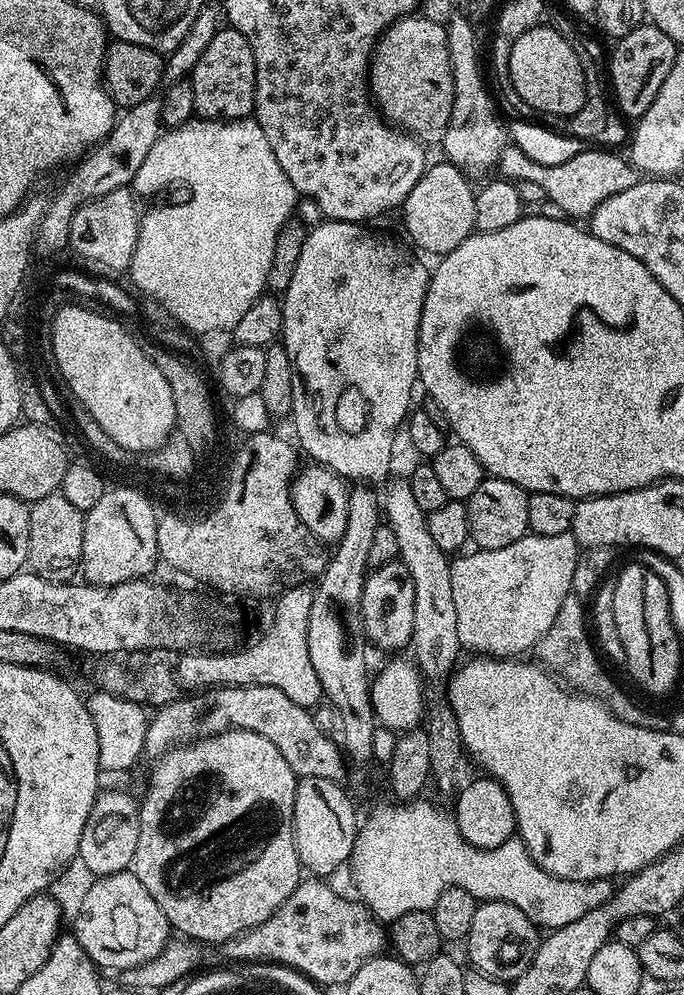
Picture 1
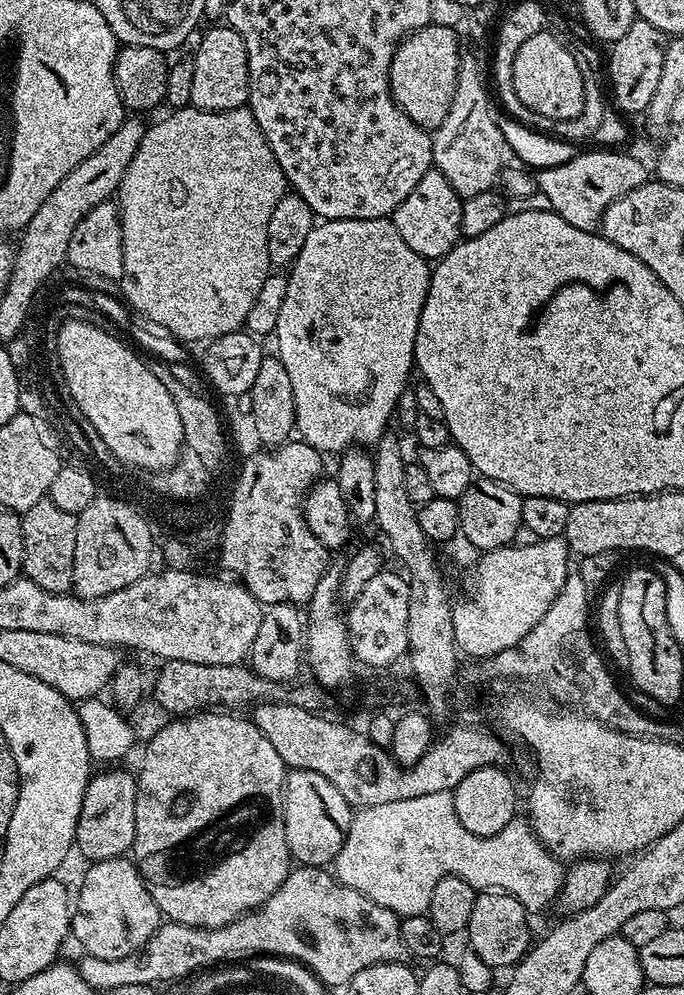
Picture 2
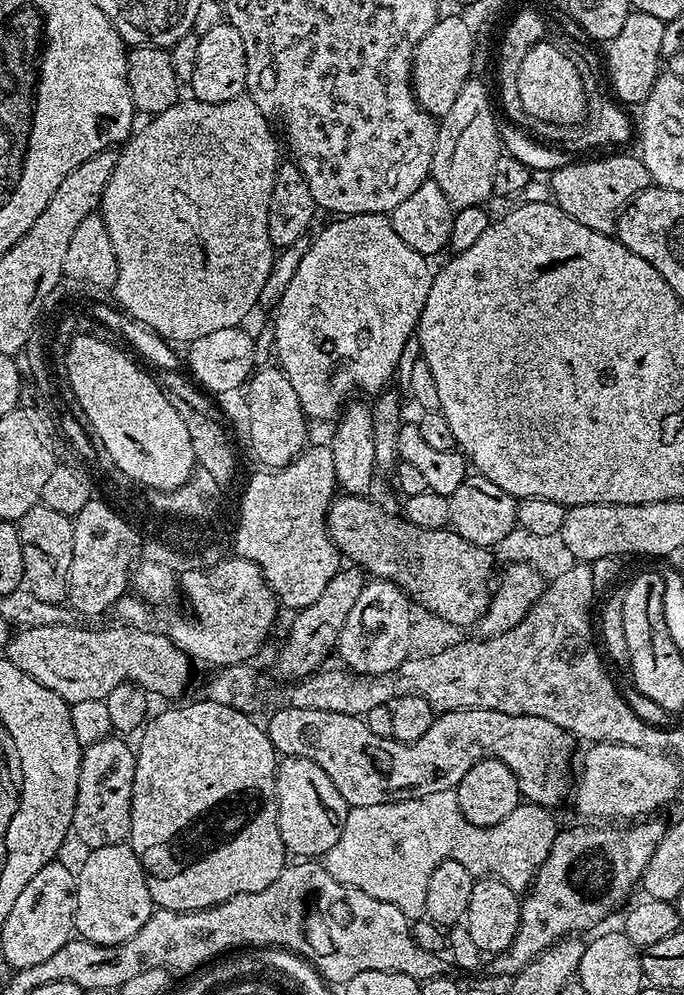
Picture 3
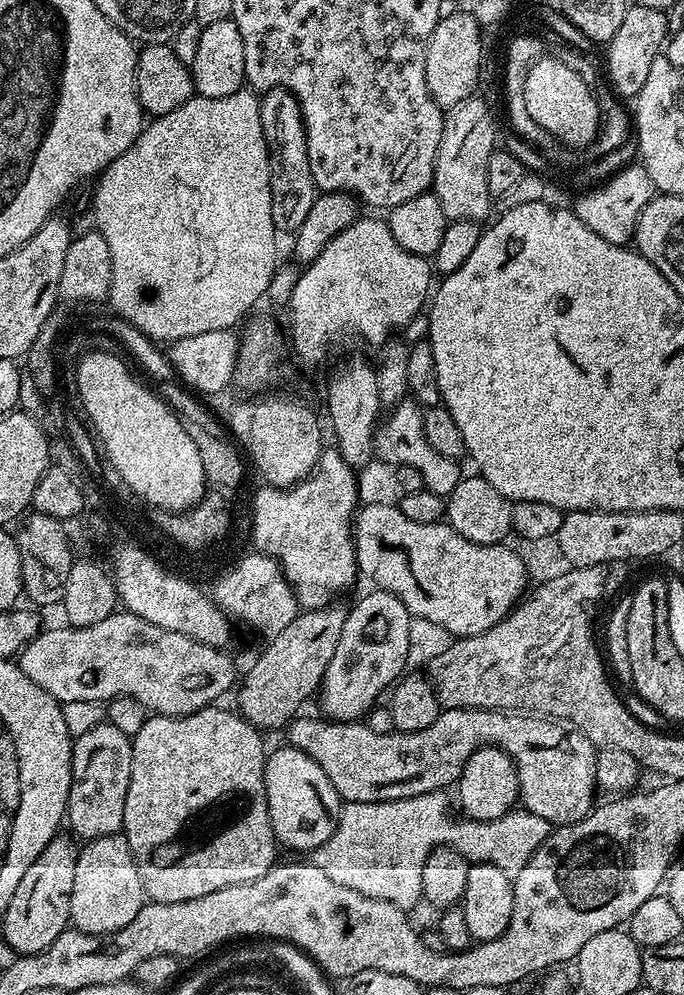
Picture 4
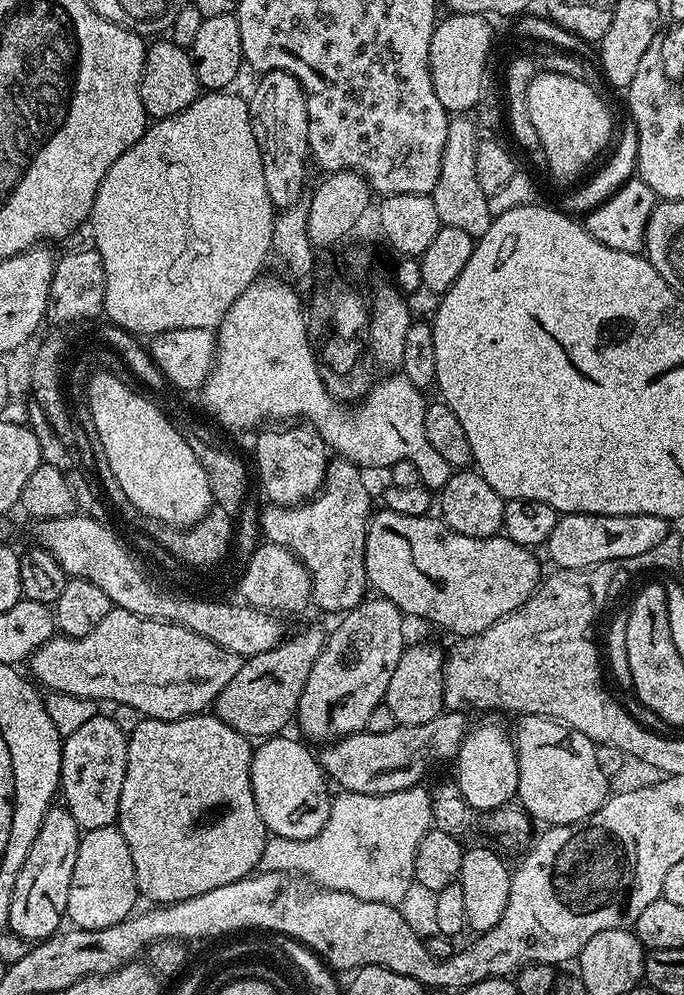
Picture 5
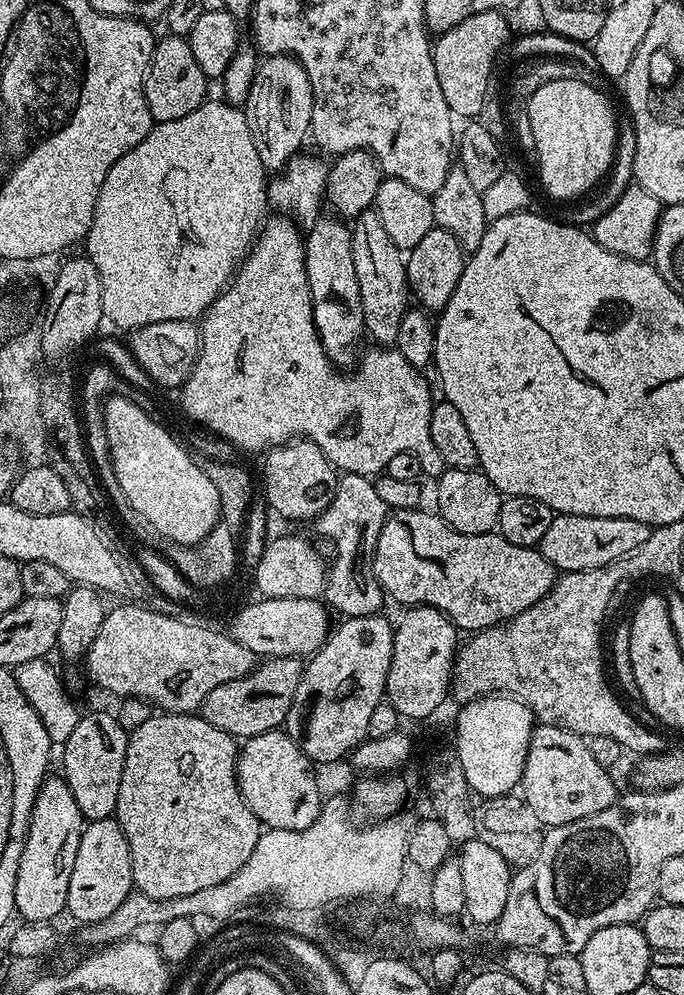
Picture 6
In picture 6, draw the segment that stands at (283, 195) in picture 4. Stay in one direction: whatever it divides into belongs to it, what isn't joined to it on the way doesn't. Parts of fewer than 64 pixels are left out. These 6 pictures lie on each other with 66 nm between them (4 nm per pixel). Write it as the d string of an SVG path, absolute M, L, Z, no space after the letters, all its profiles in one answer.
M264 56L256 65L256 73L248 91L248 99L242 105L242 111L250 126L250 134L256 139L258 158L262 158L262 166L269 173L279 173L288 159L301 151L300 143L309 139L312 127L310 78L300 61L293 56Z

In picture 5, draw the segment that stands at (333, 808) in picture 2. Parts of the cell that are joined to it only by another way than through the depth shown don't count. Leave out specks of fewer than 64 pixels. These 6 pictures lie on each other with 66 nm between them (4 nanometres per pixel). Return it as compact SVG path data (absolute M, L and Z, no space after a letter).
M288 734L261 739L252 753L250 786L258 814L262 814L262 822L271 835L305 840L314 838L318 830L326 826L332 796L328 792L330 784L317 753L312 753L307 743L296 740L291 740Z

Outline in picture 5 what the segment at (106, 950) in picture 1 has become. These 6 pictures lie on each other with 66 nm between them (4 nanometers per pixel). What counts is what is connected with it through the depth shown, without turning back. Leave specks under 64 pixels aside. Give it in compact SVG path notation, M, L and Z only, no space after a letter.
M119 827L84 832L78 846L78 858L74 858L74 874L70 878L67 919L78 928L102 930L132 916L136 900L134 862L130 858L130 846L126 846L126 838Z

